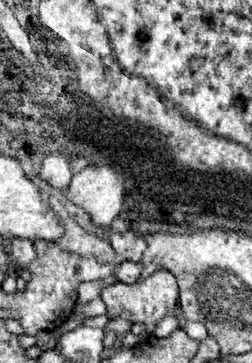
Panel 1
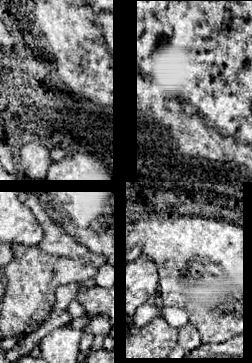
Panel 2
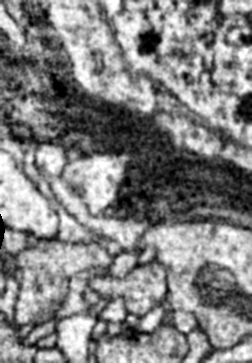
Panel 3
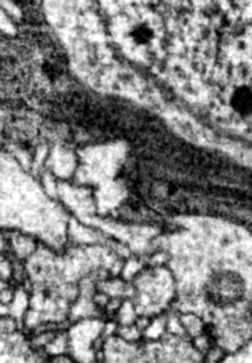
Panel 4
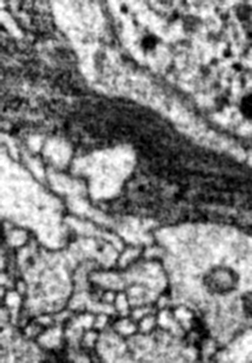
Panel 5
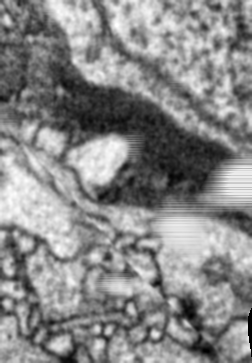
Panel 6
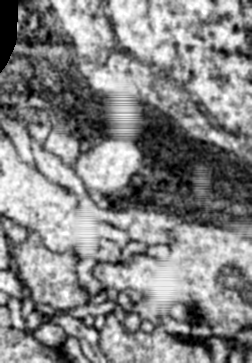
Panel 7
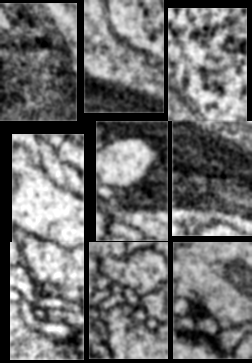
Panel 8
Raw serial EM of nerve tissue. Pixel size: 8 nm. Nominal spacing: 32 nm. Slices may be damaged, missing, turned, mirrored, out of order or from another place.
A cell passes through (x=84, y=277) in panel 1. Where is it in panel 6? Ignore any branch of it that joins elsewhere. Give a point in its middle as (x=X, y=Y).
(x=59, y=284)

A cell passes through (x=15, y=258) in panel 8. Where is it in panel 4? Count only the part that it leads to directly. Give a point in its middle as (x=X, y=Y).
(x=0, y=262)

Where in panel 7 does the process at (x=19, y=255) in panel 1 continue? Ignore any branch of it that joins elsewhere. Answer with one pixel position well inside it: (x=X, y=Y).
(x=16, y=233)

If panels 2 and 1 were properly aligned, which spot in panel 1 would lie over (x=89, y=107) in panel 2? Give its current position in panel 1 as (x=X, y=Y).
(x=112, y=115)

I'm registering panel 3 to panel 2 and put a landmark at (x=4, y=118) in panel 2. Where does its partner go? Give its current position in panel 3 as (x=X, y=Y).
(x=17, y=120)

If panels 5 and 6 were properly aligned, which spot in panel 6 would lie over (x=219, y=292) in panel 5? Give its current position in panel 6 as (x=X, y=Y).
(x=210, y=284)

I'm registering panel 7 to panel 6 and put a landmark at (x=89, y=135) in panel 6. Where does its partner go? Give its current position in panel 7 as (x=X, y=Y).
(x=98, y=143)

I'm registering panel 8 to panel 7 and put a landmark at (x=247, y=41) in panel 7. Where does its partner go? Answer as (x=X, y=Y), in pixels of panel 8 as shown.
(x=241, y=49)

